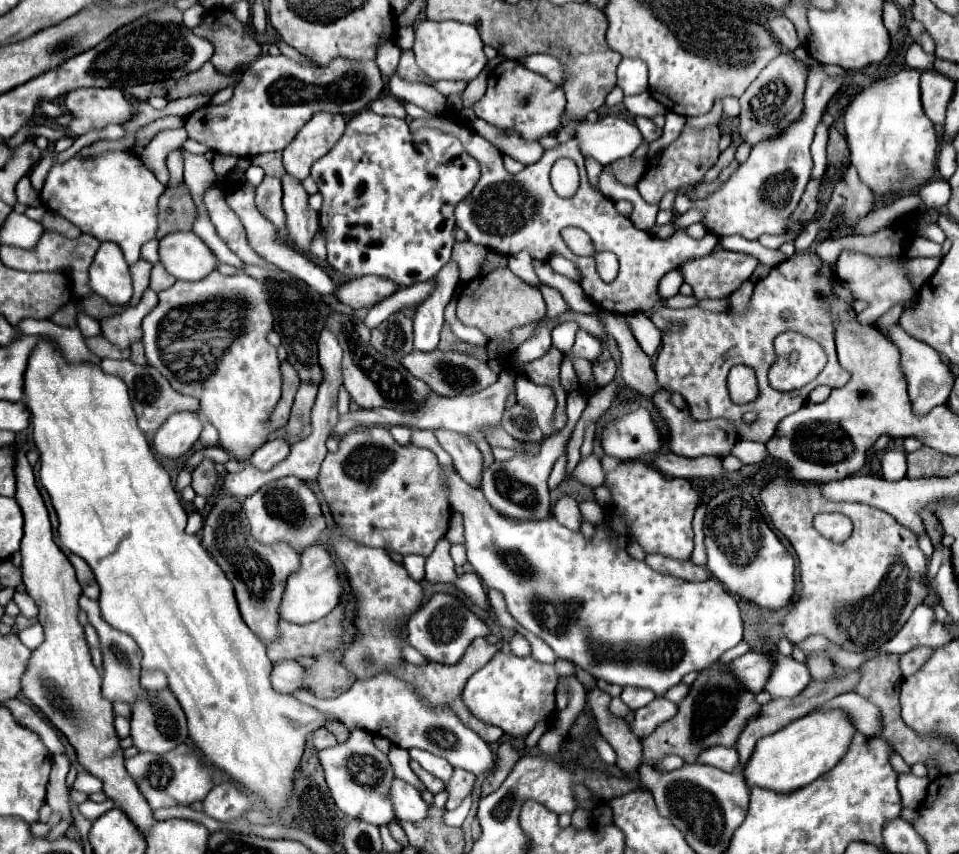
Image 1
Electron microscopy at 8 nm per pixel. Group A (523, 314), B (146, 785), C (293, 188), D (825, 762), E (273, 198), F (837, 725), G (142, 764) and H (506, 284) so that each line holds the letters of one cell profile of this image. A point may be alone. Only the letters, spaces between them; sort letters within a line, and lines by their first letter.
A H
B G
C
D F
E

